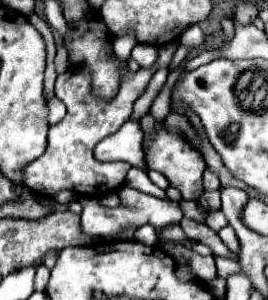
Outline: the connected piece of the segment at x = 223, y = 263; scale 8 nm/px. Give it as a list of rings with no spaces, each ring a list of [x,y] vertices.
[[[216,255],[214,261],[216,261],[216,267],[218,267],[220,277],[224,277],[224,279],[226,279],[230,273],[236,273],[236,271],[240,269],[240,265],[236,265],[236,261],[232,261],[232,259],[228,259],[228,257]]]

